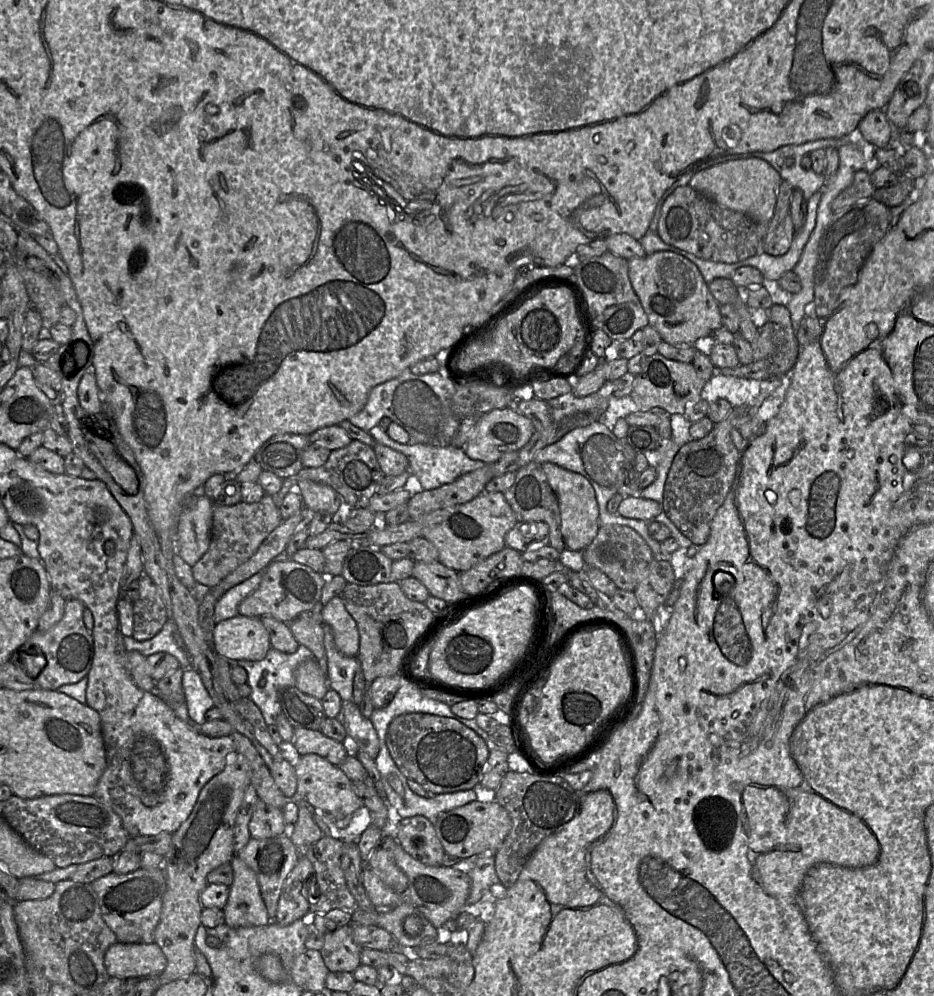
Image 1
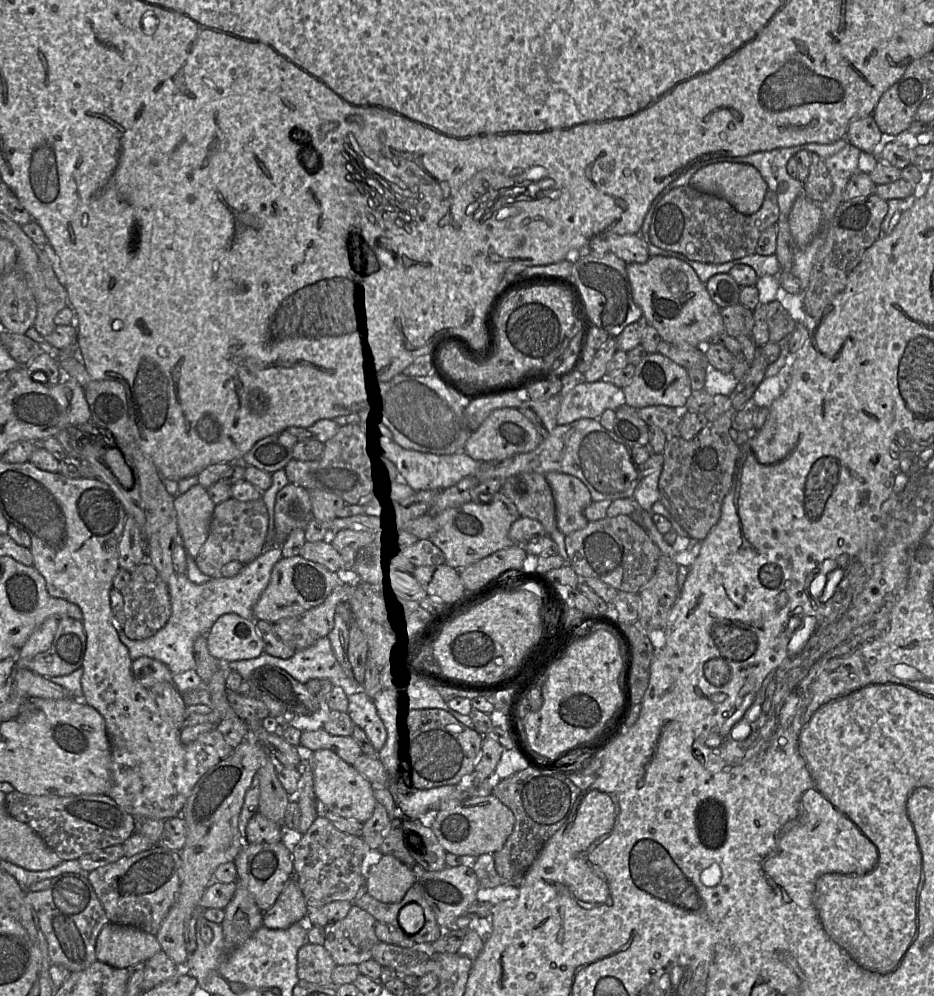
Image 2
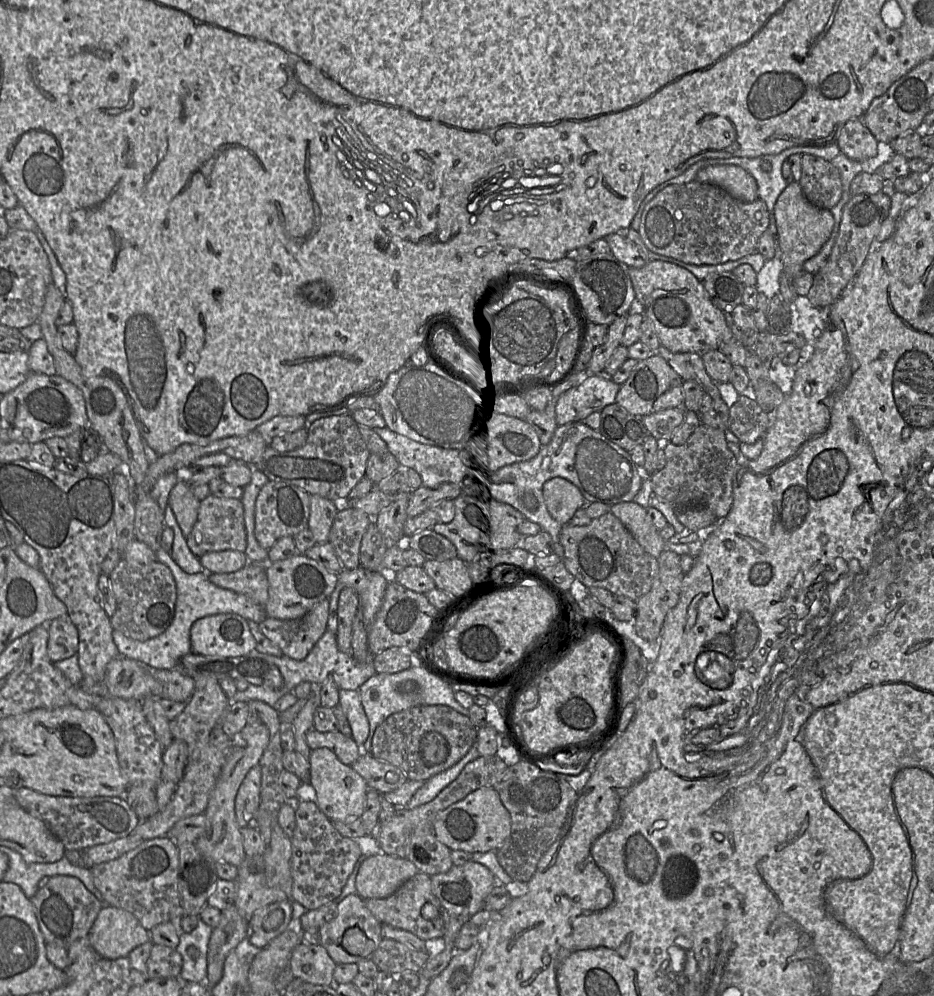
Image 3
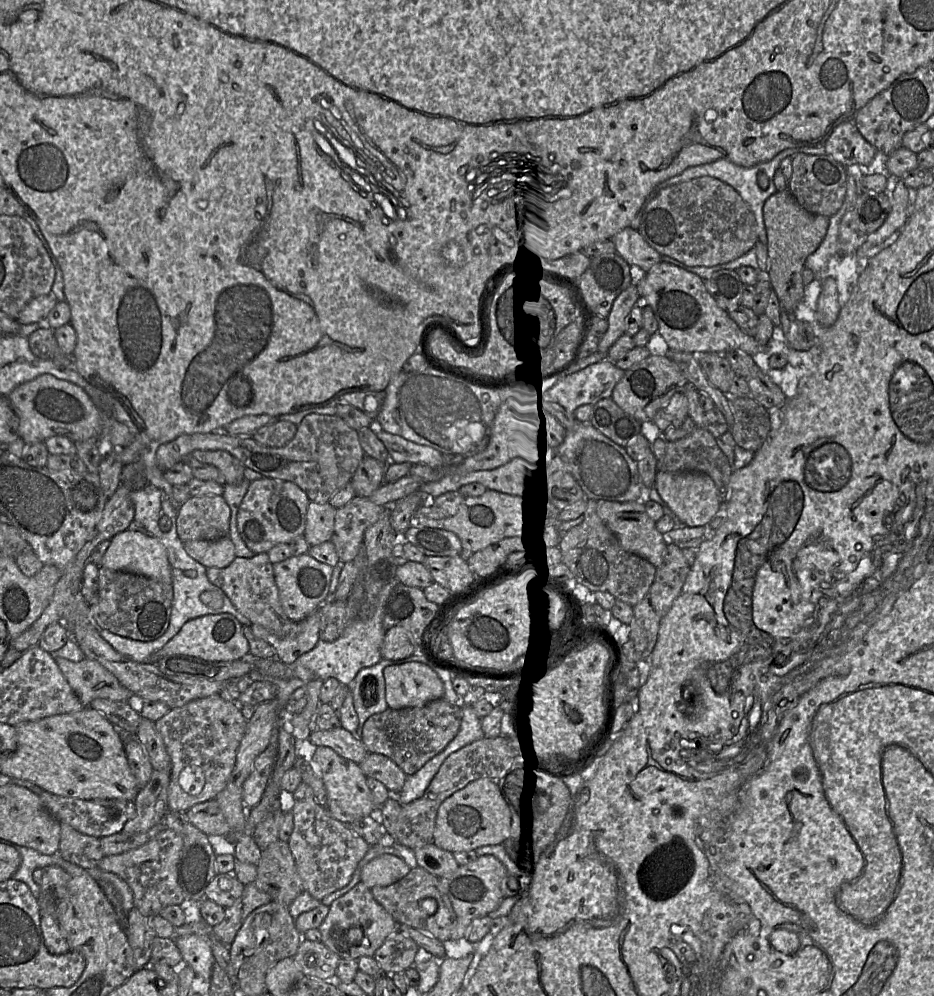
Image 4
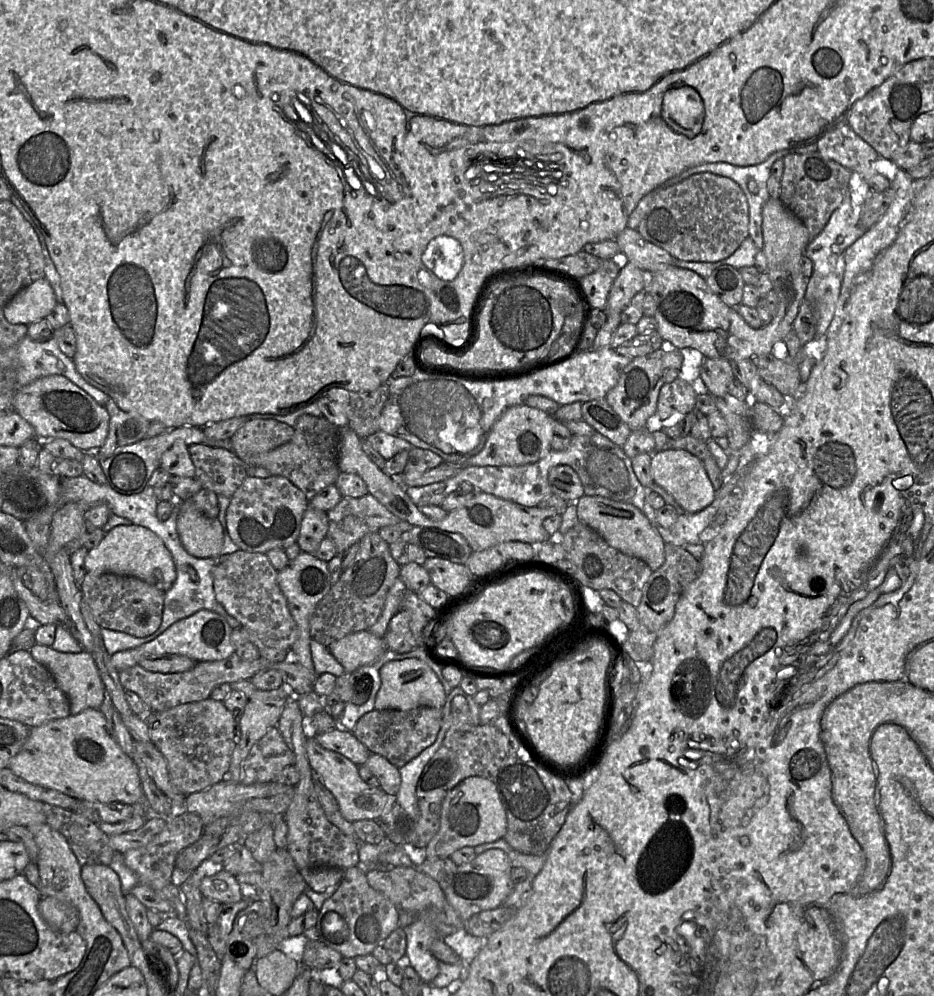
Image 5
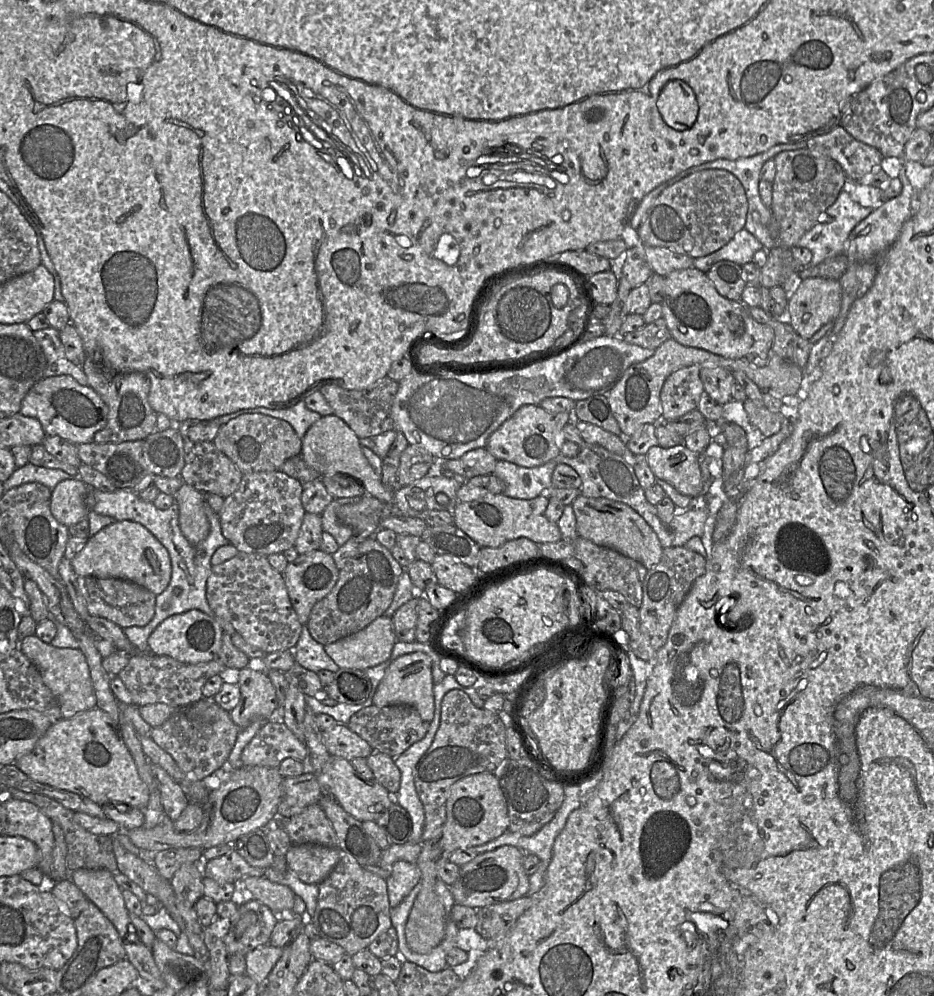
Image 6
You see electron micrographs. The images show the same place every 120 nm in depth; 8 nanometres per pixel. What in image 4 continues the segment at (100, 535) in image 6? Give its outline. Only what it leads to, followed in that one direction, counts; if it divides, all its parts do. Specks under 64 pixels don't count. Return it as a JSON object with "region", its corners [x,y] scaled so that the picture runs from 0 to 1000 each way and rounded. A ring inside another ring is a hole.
{"region":[[[136,531],[123,537],[109,560],[108,569],[184,585],[178,549],[156,534]]]}

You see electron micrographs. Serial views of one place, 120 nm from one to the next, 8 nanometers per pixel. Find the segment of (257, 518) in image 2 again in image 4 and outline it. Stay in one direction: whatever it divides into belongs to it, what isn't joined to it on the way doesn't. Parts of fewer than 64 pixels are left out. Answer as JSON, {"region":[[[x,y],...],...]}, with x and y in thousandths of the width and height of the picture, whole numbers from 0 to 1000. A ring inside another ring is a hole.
{"region":[[[238,498],[203,499],[191,511],[191,538],[196,544],[244,539],[246,516],[245,507]]]}

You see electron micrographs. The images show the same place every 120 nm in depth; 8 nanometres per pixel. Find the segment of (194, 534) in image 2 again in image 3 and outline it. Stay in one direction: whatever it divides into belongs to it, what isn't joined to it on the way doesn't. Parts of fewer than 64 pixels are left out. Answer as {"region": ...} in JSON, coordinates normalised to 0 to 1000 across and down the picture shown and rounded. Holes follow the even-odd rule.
{"region":[[[192,483],[182,494],[181,506],[197,539],[199,539],[211,522],[214,502],[208,498],[202,486]]]}

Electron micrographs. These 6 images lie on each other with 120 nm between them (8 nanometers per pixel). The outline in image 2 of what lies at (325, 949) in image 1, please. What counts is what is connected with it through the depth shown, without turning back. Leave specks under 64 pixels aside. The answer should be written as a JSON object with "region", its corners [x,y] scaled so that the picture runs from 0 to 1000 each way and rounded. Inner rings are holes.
{"region":[[[378,908],[368,923],[352,928],[347,932],[348,943],[346,950],[361,970],[383,969],[398,962],[398,952],[406,946],[400,934],[403,927],[404,925],[397,918]]]}

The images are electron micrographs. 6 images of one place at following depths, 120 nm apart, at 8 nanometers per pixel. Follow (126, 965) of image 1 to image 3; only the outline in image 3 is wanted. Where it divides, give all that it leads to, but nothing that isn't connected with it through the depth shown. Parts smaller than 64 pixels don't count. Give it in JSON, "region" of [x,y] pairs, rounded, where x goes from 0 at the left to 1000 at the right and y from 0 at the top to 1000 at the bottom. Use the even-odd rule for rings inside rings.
{"region":[[[116,909],[109,911],[94,940],[100,953],[115,963],[135,961],[146,951],[162,945],[161,935],[157,935],[142,918]]]}

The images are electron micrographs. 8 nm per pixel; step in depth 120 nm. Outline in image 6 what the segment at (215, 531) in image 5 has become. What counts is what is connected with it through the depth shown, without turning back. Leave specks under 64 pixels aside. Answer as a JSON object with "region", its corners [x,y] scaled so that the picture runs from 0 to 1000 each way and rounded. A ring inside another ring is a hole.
{"region":[[[196,487],[185,497],[192,510],[192,529],[206,548],[216,545],[225,534],[225,525],[219,516],[218,497],[201,487]]]}

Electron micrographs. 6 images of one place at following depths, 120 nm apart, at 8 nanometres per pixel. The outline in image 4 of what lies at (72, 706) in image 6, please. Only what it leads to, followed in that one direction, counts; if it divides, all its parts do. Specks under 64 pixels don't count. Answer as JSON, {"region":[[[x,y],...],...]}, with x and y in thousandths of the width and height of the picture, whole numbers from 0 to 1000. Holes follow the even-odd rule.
{"region":[[[58,660],[64,674],[90,710],[101,702],[136,705],[142,698],[105,664],[90,661],[78,665]]]}

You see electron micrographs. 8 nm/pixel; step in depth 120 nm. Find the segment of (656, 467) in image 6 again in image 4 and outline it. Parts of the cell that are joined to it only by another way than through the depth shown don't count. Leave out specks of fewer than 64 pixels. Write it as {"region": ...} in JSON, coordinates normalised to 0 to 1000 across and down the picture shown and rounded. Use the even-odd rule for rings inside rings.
{"region":[[[703,473],[700,489],[709,502],[727,520],[729,526],[733,528],[756,528],[773,512],[773,499],[764,483],[757,476]]]}

